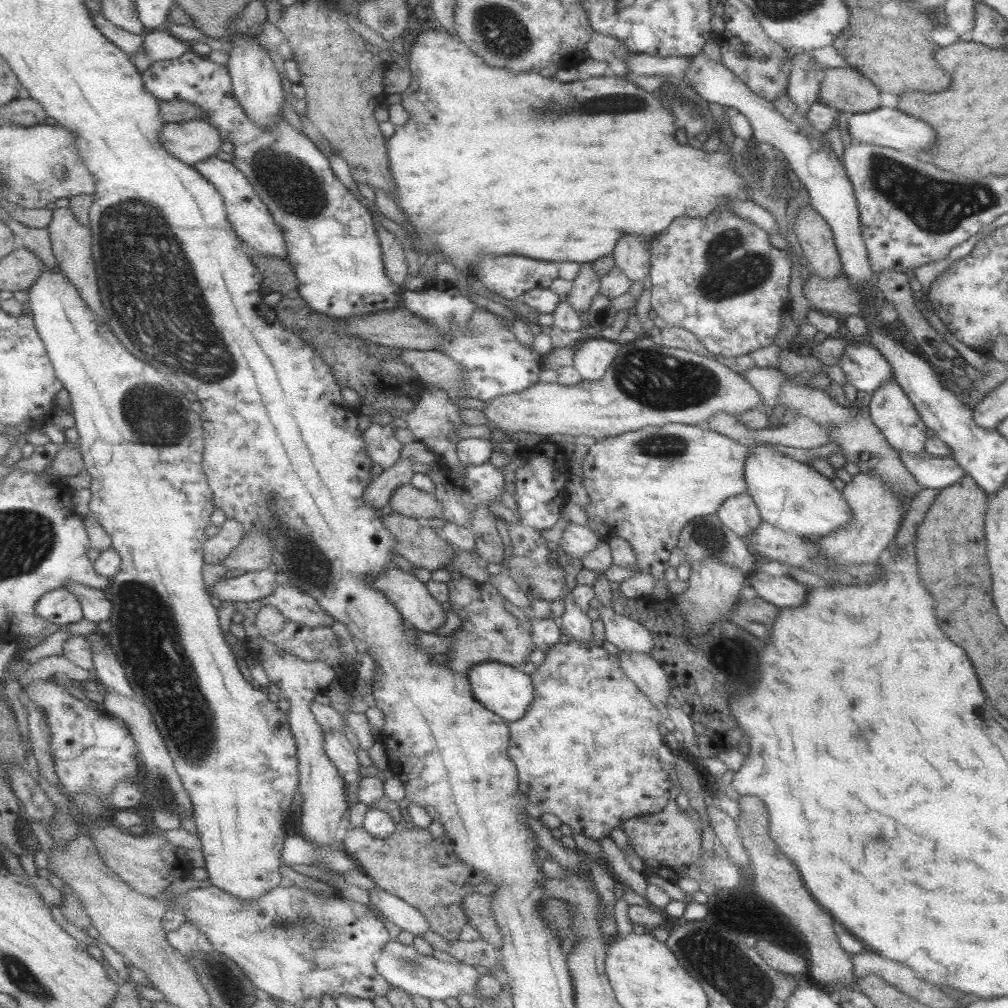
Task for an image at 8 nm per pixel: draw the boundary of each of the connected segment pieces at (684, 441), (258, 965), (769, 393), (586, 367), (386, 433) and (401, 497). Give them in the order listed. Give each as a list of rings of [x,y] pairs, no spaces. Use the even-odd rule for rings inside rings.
[[[651,425],[596,439],[594,444],[588,446],[582,472],[581,484],[589,497],[589,504],[583,508],[587,516],[586,526],[599,540],[606,540],[603,537],[604,527],[613,530],[611,536],[624,539],[635,554],[638,569],[655,580],[655,587],[648,598],[656,601],[672,600],[663,571],[668,567],[669,556],[676,548],[683,526],[699,516],[716,514],[723,499],[746,492],[743,463],[747,455],[747,442],[741,444],[700,425]]]
[[[215,885],[189,889],[171,898],[169,893],[170,888],[162,900],[167,899],[171,908],[184,907],[185,922],[206,932],[214,944],[214,950],[235,961],[254,981],[256,988],[271,998],[301,1007],[309,997],[321,1001],[323,996],[355,996],[372,1001],[387,996],[389,990],[394,988],[379,972],[376,963],[383,948],[394,937],[385,928],[385,919],[378,912],[370,910],[367,904],[338,898],[336,895],[334,899],[320,898],[309,889],[295,885],[274,888],[259,900],[243,900]]]
[[[750,368],[743,378],[759,393],[762,410],[768,417],[777,414],[778,398],[781,383],[786,381],[787,374],[778,368]]]
[[[594,338],[586,339],[583,348],[575,349],[573,365],[584,380],[596,381],[602,378],[607,367],[617,358],[621,344],[613,340]]]
[[[394,422],[384,426],[372,424],[364,431],[370,457],[374,464],[378,464],[383,470],[391,468],[401,458],[403,443],[395,437],[398,427],[399,425]]]
[[[412,483],[401,485],[391,497],[394,512],[422,521],[431,518],[445,519],[444,504],[435,493],[423,492]]]

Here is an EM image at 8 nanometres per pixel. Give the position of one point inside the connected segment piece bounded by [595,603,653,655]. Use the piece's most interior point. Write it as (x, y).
(628, 635)

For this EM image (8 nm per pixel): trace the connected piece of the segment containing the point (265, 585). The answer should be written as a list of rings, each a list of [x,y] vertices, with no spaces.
[[[273,568],[249,571],[236,578],[221,580],[210,593],[220,602],[253,602],[271,596],[279,586],[280,576]]]

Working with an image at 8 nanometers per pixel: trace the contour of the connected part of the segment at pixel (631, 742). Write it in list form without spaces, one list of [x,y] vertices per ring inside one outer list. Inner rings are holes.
[[[570,640],[567,643],[557,643],[550,645],[545,652],[545,660],[530,675],[534,679],[536,695],[534,702],[530,704],[529,711],[526,715],[516,721],[508,721],[510,725],[510,750],[511,760],[517,765],[519,771],[519,792],[527,794],[531,802],[529,803],[528,812],[536,817],[549,812],[557,816],[561,822],[569,825],[573,831],[579,834],[585,834],[591,841],[597,841],[605,838],[612,828],[617,824],[631,819],[631,816],[645,816],[649,813],[659,812],[667,805],[669,790],[671,790],[671,779],[668,774],[661,768],[658,759],[658,749],[664,746],[665,738],[659,732],[659,723],[662,722],[664,715],[650,701],[650,697],[633,684],[633,681],[623,671],[622,666],[617,664],[617,658],[611,656],[607,650],[599,646],[591,646],[591,642]]]

